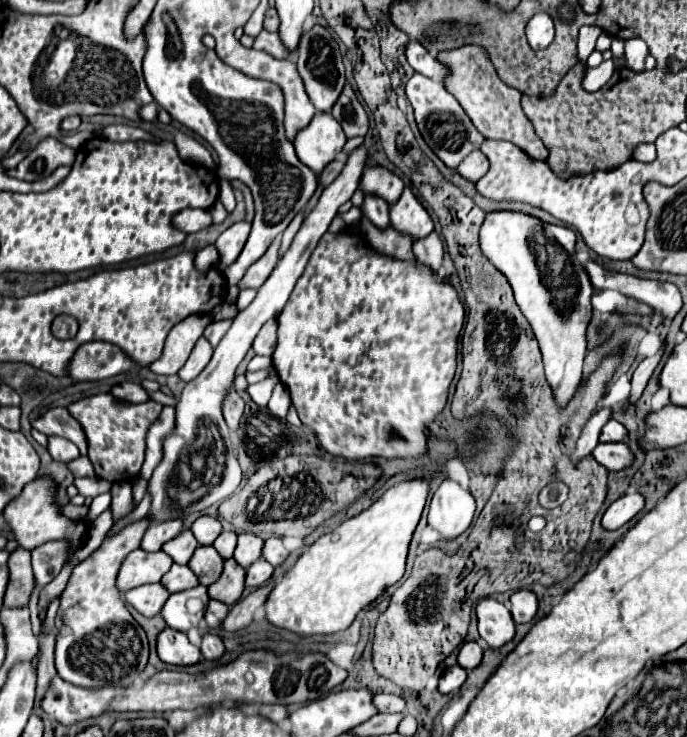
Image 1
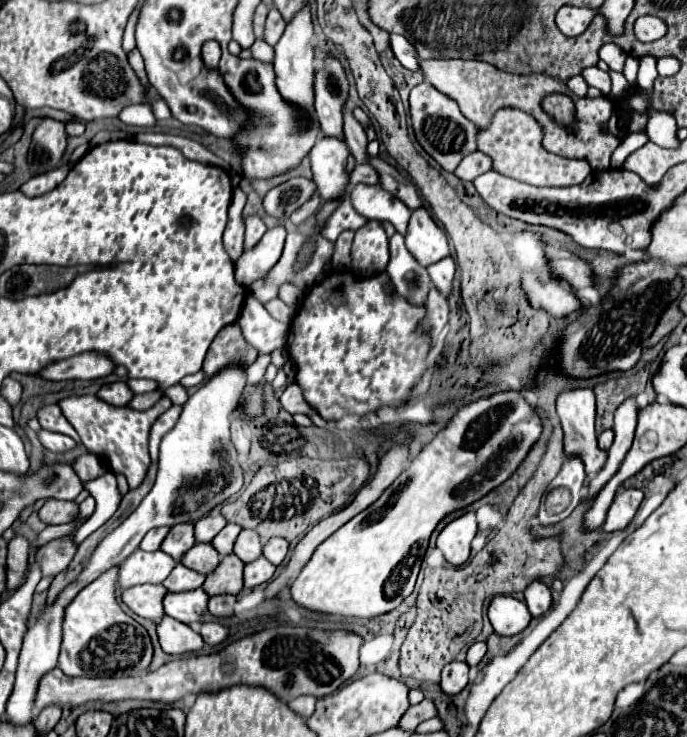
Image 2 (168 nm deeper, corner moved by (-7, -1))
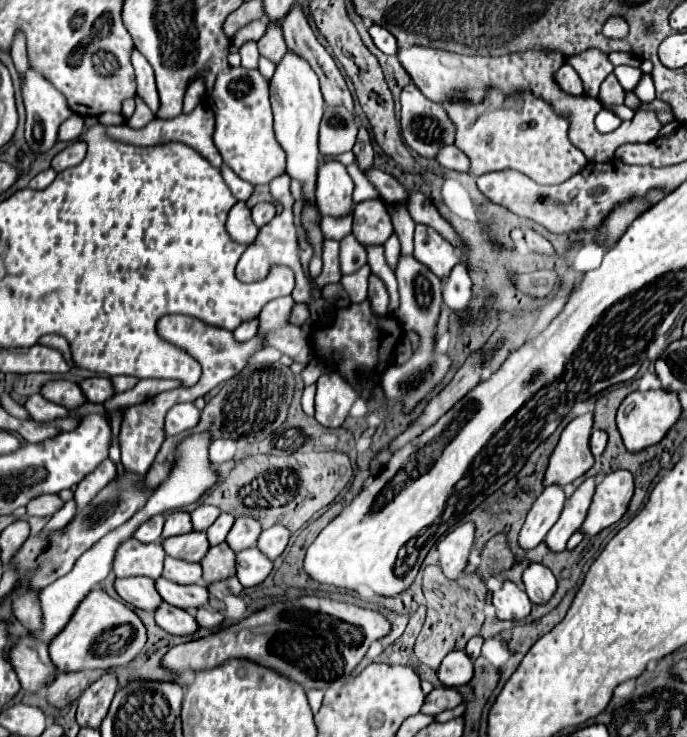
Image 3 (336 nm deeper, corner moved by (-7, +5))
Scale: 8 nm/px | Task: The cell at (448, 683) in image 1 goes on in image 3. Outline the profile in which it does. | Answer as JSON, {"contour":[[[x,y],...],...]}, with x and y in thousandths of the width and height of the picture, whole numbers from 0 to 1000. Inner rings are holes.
{"contour":[[[655,885],[640,906],[638,906],[638,920],[646,931],[655,934],[667,934],[678,925],[684,925],[687,920],[687,896],[678,890],[678,885]]]}

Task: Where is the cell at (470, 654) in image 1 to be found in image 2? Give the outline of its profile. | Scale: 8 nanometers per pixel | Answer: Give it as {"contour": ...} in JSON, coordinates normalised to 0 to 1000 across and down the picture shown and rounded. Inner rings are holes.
{"contour":[[[690,871],[678,887],[681,904],[696,904],[696,898],[705,893],[705,887],[707,887],[707,871]]]}

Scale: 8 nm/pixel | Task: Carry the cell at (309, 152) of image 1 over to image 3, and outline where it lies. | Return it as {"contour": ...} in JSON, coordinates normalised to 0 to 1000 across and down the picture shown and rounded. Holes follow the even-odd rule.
{"contour":[[[495,220],[466,223],[463,231],[463,255],[460,255],[460,277],[469,293],[498,296],[512,290],[512,242]]]}

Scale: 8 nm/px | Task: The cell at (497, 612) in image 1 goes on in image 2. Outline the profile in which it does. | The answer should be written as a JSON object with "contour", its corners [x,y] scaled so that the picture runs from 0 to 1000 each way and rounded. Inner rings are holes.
{"contour":[[[719,809],[710,822],[710,839],[722,860],[748,863],[769,849],[774,836],[763,817],[745,809]]]}

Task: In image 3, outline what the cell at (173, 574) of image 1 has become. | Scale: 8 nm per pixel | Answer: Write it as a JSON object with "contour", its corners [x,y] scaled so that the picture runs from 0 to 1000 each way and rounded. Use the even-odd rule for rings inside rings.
{"contour":[[[242,754],[236,782],[256,792],[288,792],[288,787],[294,784],[294,768],[285,763],[268,763]]]}

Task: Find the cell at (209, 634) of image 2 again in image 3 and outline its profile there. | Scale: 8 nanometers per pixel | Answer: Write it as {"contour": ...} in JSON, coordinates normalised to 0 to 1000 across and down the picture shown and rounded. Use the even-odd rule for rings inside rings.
{"contour":[[[300,822],[288,825],[288,828],[282,830],[282,839],[288,841],[288,849],[291,849],[291,852],[303,852],[303,855],[314,852],[314,849],[326,841],[326,836],[323,836],[320,830],[306,828],[306,825],[300,825]]]}

